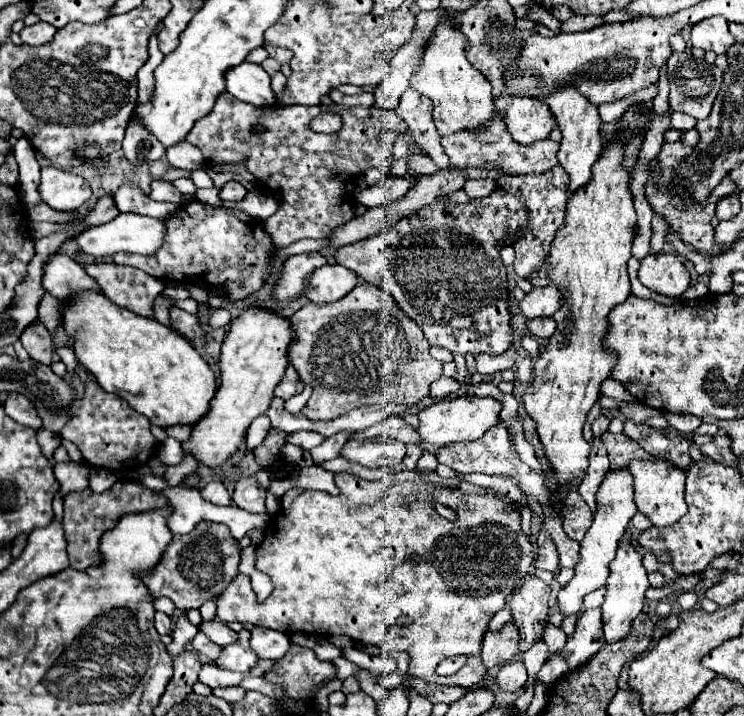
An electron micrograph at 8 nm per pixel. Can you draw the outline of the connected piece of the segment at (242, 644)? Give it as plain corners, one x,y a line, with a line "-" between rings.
240,631
238,639
226,647
222,647
222,653
216,661
216,665
220,669
232,669
232,671
240,671
240,673
248,673
250,667
256,665
258,657
254,657
254,653
250,653
250,631

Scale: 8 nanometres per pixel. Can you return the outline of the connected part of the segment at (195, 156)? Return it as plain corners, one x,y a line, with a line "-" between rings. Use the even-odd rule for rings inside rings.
186,141
182,145
176,145
174,149
166,149
166,157
172,167
180,167
180,169
188,169
188,171
202,169
206,163
202,153

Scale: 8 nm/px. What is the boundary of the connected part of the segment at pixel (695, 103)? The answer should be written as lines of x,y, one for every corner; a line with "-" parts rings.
672,53
668,59
668,81
670,81
670,107
672,111
688,113
694,119
706,119
710,115
714,97
722,85
722,71
706,63
704,57
694,57
692,53

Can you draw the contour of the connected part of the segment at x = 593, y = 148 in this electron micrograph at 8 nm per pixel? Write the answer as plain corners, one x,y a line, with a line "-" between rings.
560,87
554,95
544,99
558,123
558,129
562,131
560,151
558,151
558,165
570,175
568,193
578,191
592,179
592,165
602,153
602,139
600,139
600,115
598,107
590,105
586,97
582,97
574,87

